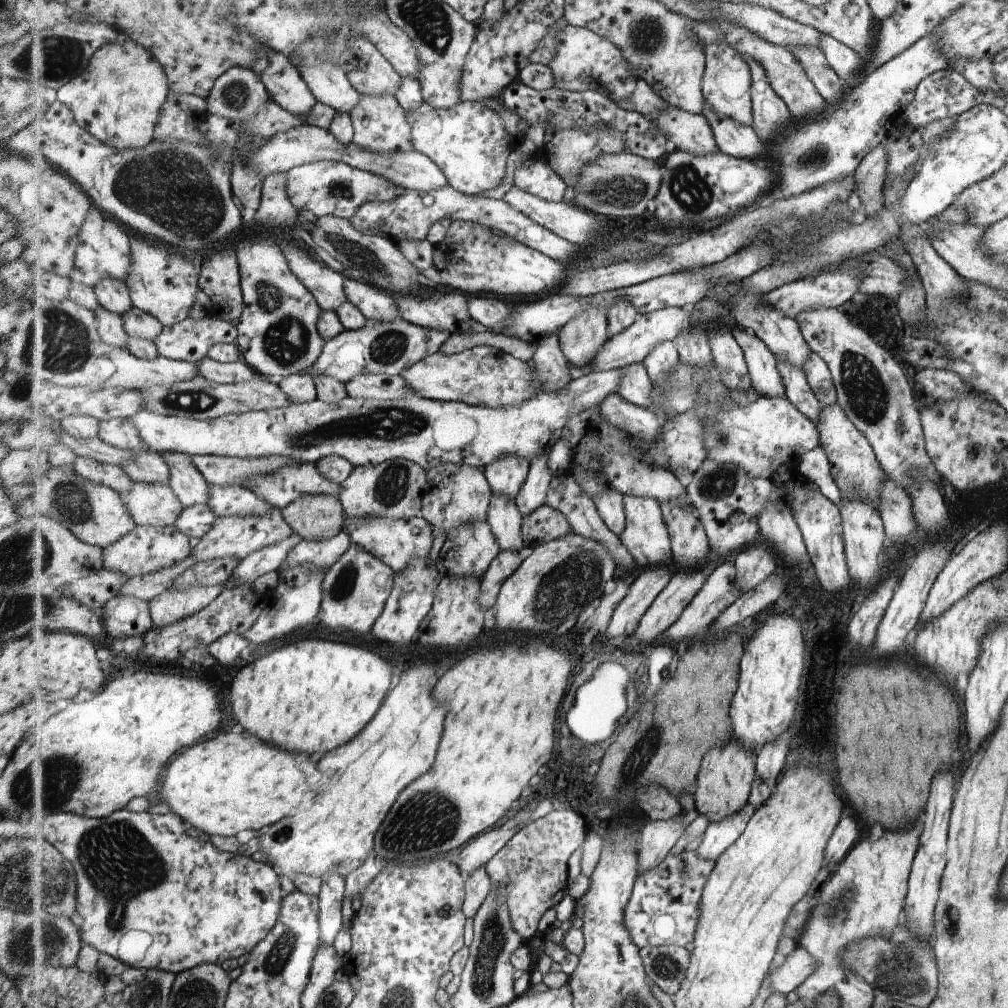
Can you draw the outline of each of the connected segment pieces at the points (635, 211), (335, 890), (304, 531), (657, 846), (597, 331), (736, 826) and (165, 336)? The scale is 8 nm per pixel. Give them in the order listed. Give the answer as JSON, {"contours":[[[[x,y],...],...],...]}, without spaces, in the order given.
{"contours":[[[[630,151],[607,154],[605,158],[585,167],[579,176],[581,180],[575,186],[570,186],[573,189],[572,202],[611,221],[625,218],[631,220],[641,216],[647,210],[649,201],[656,199],[663,184],[664,173],[663,163],[657,160],[648,160]]],[[[329,874],[323,879],[320,900],[320,928],[321,942],[333,944],[335,936],[339,934],[343,926],[343,896],[345,896],[345,878],[339,874]]],[[[327,494],[307,495],[282,510],[283,518],[304,541],[331,540],[343,530],[346,513],[340,499]]],[[[694,793],[683,794],[678,800],[683,804],[683,810],[687,812],[685,818],[679,816],[677,820],[660,820],[647,823],[642,829],[642,840],[639,850],[638,877],[647,870],[657,868],[661,862],[667,859],[669,852],[675,848],[679,838],[685,834],[687,826],[701,814],[695,804]]],[[[589,308],[560,330],[559,344],[571,367],[589,370],[595,356],[611,337],[608,314],[603,308]]],[[[749,803],[741,812],[738,811],[721,822],[710,823],[696,848],[701,858],[717,862],[745,832],[756,810],[755,806]]],[[[214,314],[199,320],[188,317],[184,322],[164,328],[163,333],[155,340],[155,343],[157,344],[160,356],[198,364],[209,356],[209,352],[217,344],[233,344],[237,342],[238,338],[237,326]]]]}

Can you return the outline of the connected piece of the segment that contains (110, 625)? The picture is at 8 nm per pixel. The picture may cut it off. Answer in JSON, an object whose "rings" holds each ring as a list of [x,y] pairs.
{"rings":[[[131,595],[109,600],[100,614],[105,616],[107,632],[120,640],[130,636],[145,636],[155,627],[150,602]]]}

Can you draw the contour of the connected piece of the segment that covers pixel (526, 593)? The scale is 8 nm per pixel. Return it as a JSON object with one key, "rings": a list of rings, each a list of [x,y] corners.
{"rings":[[[575,533],[533,545],[533,549],[521,567],[503,582],[499,592],[494,621],[503,630],[549,634],[566,618],[578,616],[591,602],[601,600],[612,585],[617,562],[603,542]]]}

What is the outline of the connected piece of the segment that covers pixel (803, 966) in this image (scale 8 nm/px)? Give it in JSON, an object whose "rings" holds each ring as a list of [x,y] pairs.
{"rings":[[[799,946],[781,964],[776,964],[771,971],[771,990],[777,994],[789,994],[799,988],[813,972],[815,972],[816,957]]]}

